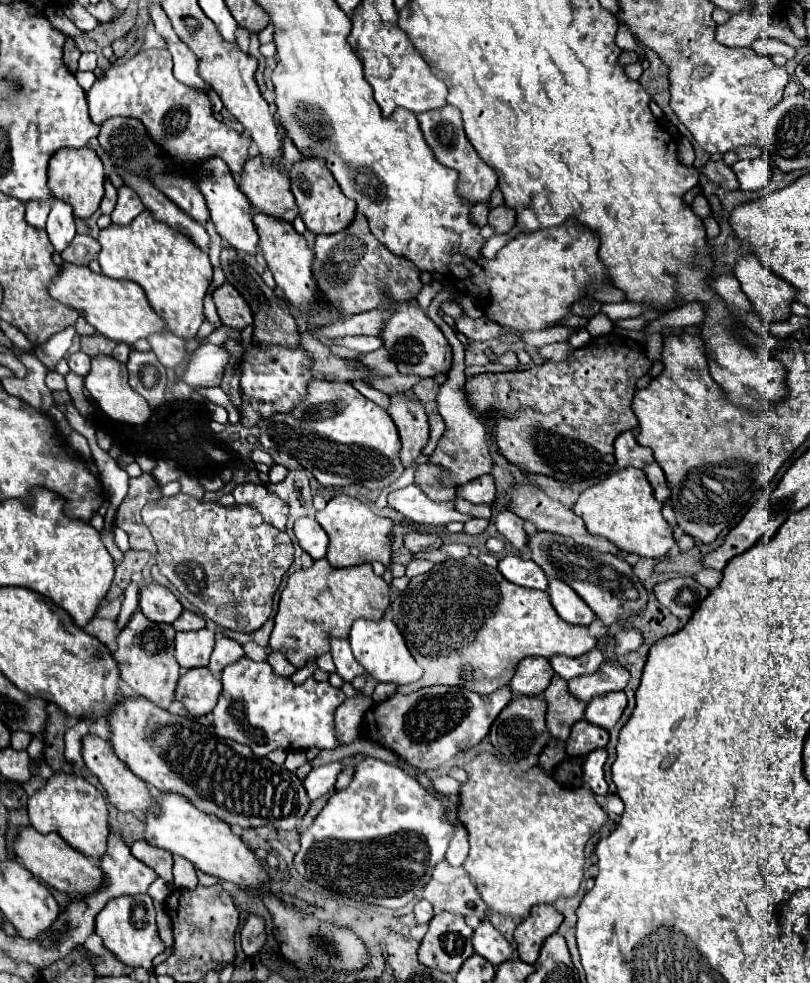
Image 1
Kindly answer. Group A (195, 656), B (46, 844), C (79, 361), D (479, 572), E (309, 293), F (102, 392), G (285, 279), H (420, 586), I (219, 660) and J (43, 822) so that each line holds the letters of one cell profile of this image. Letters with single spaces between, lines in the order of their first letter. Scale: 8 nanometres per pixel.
A
B
C
D H
E G
F
I
J

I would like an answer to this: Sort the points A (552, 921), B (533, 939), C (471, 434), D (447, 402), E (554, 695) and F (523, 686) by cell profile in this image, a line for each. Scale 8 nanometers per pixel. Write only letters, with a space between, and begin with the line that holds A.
A B
C D
E
F

